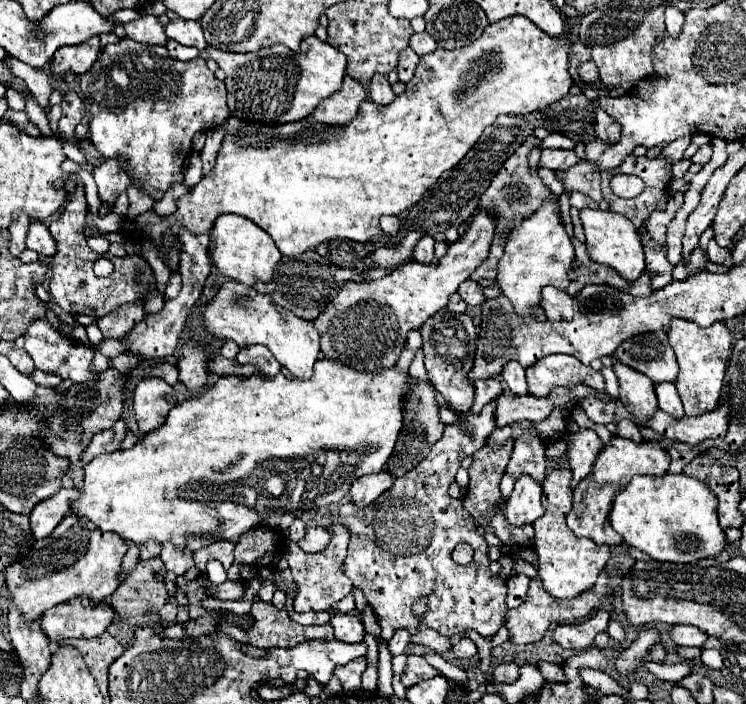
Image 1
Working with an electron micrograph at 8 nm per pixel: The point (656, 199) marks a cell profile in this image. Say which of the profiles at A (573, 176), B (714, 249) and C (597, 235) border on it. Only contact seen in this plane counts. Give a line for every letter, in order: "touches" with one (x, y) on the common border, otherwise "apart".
A: touches (600, 186)
B: apart
C: touches (626, 218)

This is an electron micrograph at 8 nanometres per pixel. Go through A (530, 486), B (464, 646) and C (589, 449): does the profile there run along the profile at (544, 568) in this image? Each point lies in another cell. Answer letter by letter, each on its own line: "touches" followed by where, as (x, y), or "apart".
A: touches (541, 505)
B: apart
C: touches (570, 480)

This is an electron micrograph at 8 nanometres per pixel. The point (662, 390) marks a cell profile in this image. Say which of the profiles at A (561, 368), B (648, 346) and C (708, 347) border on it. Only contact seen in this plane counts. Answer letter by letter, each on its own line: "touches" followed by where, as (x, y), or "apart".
A: apart
B: touches (664, 381)
C: touches (679, 397)

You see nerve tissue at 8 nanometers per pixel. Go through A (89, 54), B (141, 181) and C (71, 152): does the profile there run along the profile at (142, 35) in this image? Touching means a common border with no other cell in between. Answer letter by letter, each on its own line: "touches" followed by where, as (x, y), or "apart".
A: apart
B: touches (144, 43)
C: apart

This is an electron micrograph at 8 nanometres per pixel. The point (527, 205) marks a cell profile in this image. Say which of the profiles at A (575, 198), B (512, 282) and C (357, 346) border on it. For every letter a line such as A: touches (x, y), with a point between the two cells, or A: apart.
A: apart
B: touches (535, 210)
C: touches (492, 239)

